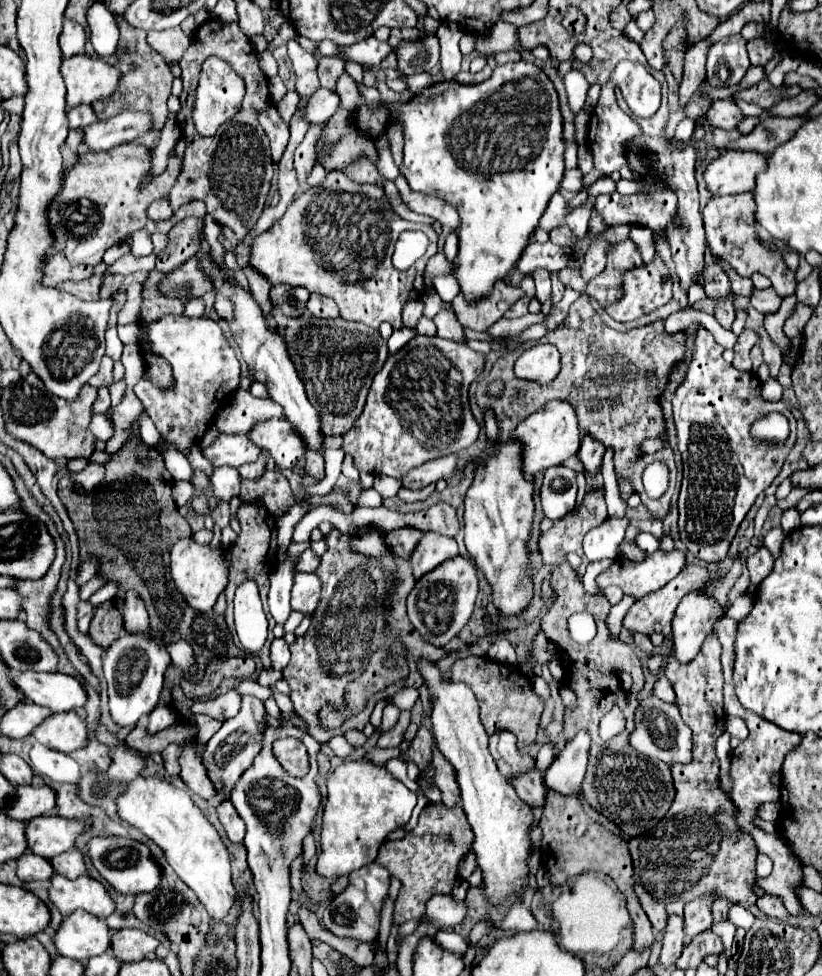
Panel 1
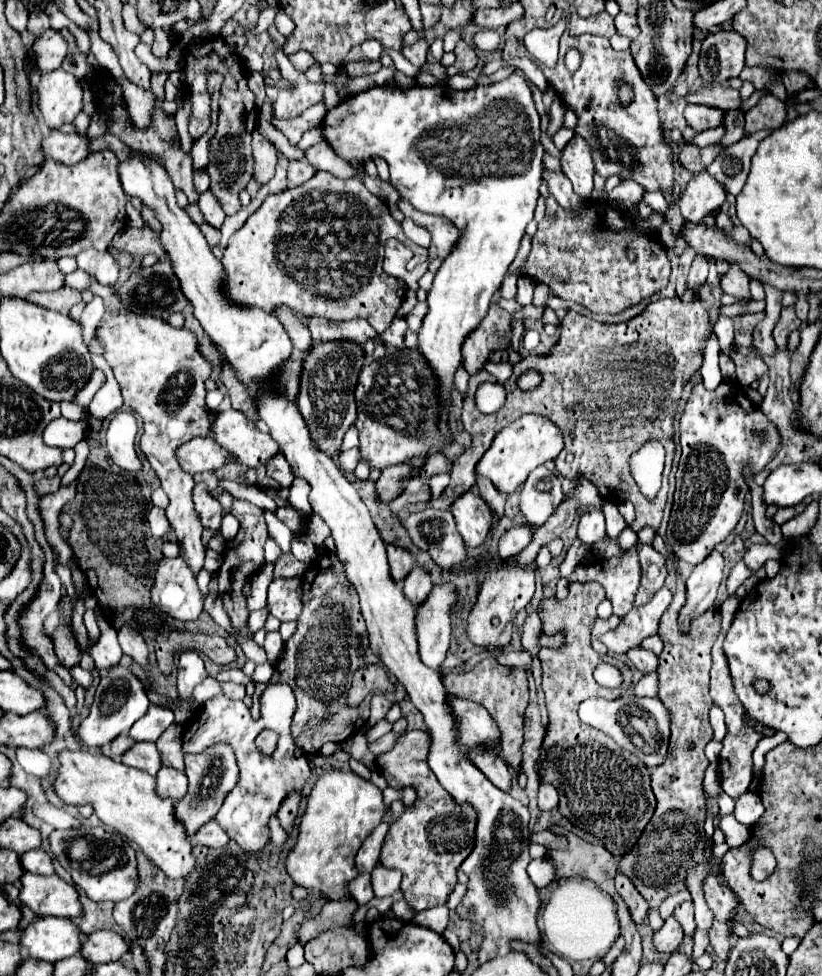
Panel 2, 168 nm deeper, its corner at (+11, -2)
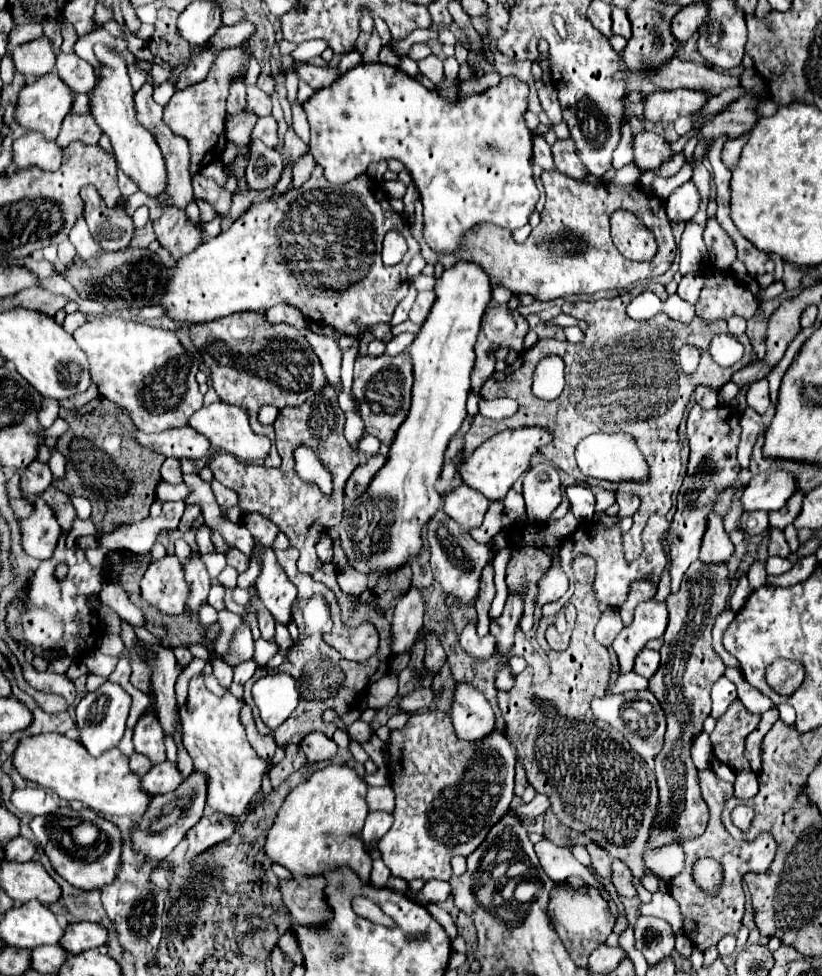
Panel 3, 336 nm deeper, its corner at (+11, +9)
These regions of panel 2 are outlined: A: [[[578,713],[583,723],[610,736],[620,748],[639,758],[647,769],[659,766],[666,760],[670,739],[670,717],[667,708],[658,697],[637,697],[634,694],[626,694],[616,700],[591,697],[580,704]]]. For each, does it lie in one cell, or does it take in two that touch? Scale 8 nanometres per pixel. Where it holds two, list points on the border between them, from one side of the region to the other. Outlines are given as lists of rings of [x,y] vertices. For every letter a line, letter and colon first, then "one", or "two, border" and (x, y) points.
A: one

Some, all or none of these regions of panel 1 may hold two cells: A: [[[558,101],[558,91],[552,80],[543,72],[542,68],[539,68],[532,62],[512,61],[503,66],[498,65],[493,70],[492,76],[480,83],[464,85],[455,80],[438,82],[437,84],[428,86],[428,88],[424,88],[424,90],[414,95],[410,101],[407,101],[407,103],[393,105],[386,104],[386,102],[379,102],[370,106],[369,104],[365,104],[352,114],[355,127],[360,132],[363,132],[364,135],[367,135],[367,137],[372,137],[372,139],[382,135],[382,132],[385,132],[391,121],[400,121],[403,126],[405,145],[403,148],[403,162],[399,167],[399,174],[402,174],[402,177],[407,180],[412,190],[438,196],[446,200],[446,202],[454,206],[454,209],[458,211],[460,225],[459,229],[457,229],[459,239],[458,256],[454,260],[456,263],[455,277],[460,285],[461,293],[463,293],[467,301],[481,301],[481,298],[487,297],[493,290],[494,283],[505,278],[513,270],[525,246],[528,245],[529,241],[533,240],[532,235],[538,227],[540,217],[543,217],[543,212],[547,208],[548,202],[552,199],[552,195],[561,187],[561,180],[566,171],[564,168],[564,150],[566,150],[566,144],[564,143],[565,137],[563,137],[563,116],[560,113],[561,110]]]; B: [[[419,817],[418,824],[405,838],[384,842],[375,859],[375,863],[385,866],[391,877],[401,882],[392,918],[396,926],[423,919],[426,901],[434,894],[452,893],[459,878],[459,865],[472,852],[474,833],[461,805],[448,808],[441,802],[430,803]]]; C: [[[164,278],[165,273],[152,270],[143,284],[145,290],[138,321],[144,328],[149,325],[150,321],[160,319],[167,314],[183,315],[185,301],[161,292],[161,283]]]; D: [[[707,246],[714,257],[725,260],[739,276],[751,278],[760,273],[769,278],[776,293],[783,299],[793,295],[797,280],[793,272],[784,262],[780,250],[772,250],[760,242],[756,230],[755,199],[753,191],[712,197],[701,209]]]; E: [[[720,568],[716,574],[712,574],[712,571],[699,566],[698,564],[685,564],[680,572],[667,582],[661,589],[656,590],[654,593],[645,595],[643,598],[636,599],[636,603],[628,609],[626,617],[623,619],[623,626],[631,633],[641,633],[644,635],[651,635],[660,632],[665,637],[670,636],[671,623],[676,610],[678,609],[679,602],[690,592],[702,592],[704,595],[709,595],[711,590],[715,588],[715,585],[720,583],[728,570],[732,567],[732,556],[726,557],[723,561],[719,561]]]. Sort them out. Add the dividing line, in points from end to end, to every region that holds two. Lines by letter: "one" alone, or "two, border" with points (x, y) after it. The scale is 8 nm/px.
A: one
B: one
C: one
D: one
E: one

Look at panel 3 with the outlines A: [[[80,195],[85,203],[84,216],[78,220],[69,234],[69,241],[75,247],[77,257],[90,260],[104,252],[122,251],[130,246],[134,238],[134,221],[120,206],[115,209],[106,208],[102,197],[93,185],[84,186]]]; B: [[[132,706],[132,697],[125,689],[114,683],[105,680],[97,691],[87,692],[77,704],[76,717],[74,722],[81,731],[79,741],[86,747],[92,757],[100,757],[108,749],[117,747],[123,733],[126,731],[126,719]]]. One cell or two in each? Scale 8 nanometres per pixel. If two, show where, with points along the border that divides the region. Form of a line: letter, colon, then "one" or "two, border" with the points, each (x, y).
A: two, border (83, 216), (88, 231), (103, 252)
B: one

